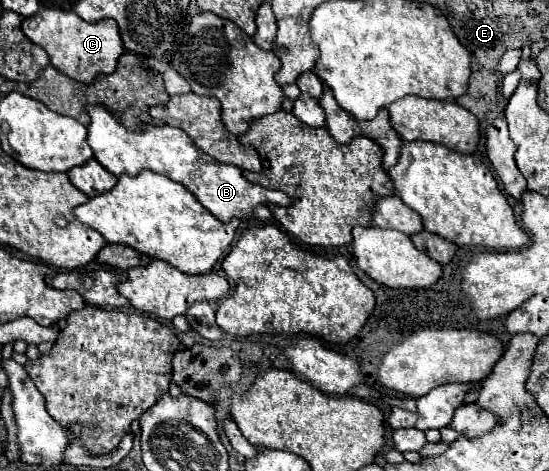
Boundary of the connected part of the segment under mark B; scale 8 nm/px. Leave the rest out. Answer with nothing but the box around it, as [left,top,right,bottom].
[87,104,289,222]

